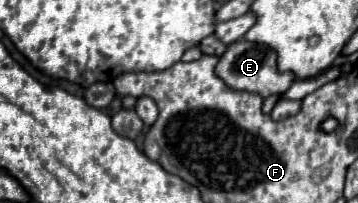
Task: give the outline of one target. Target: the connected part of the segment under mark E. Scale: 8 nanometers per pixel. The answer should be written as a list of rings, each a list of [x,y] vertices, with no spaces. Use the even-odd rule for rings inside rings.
[[[237,40],[231,46],[227,46],[225,54],[221,54],[215,66],[215,74],[231,90],[247,90],[247,92],[259,94],[261,98],[267,98],[271,94],[283,94],[293,82],[291,72],[285,72],[285,74],[277,72],[277,54],[271,48],[267,48],[265,44],[255,44],[247,40]]]

